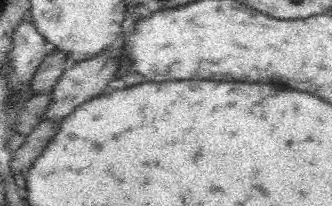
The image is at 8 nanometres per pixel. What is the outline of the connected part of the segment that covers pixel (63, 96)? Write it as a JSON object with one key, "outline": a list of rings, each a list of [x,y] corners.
{"outline":[[[123,50],[115,57],[107,56],[107,52],[102,51],[100,55],[96,55],[96,57],[88,59],[88,61],[80,61],[80,63],[68,66],[49,93],[51,102],[46,106],[41,119],[43,121],[61,121],[66,119],[75,107],[99,96],[101,93],[105,93],[108,90],[108,83],[114,79],[114,74],[118,67],[118,57],[122,54]]]}

